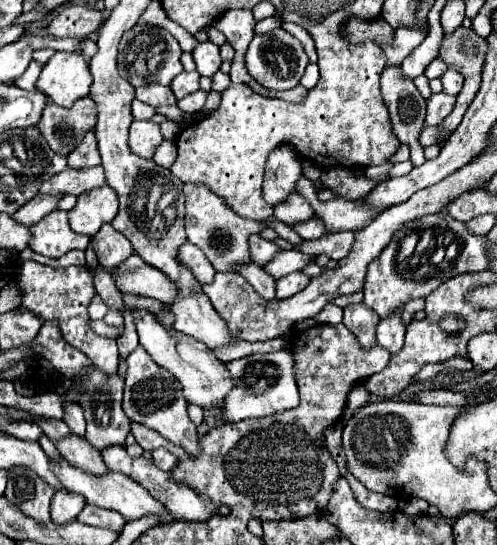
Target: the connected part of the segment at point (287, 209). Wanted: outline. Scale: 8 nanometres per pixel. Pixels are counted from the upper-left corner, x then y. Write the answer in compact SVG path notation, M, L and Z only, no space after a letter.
M293 194L289 196L285 202L277 204L273 208L273 216L271 220L277 220L277 222L283 222L287 226L295 226L295 224L301 224L303 220L311 220L315 214L309 206L309 202L301 196L301 194Z

